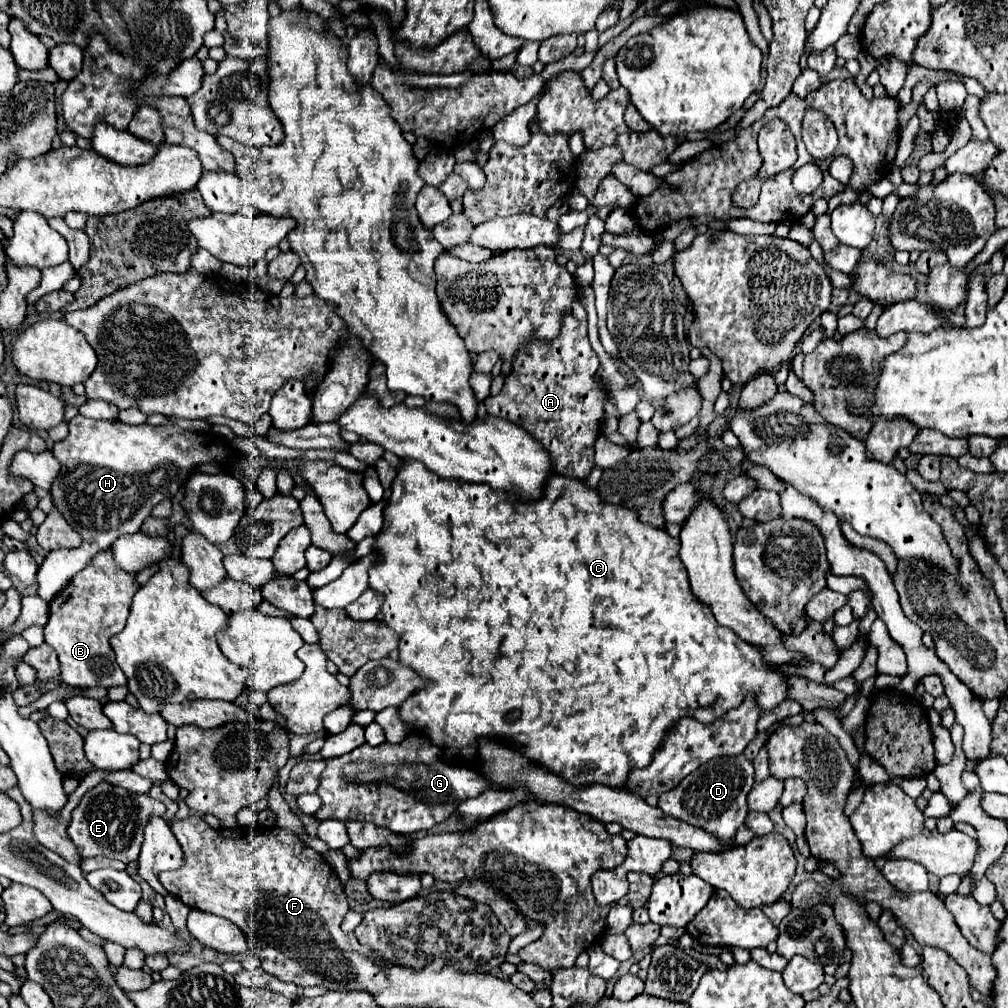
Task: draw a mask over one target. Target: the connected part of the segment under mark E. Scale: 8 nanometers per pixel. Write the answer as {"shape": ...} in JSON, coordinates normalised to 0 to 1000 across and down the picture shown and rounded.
{"shape":[[[100,776],[92,784],[84,786],[80,796],[72,804],[66,827],[70,829],[70,833],[74,835],[82,851],[106,849],[106,851],[114,851],[128,857],[138,851],[144,817],[148,815],[152,808],[162,810],[162,806],[164,806],[164,800],[148,792],[146,788],[128,786],[124,782]]]}

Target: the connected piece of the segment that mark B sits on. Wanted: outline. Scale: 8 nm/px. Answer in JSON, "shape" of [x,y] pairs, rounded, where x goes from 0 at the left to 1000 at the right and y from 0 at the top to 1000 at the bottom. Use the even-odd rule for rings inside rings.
{"shape":[[[102,546],[96,548],[88,562],[76,567],[70,577],[49,597],[45,637],[53,641],[59,651],[61,675],[64,679],[76,683],[110,683],[126,677],[118,659],[114,657],[114,647],[108,633],[124,623],[130,595],[136,585],[138,579],[134,569],[128,571],[128,567],[120,567],[120,563],[112,560],[108,546]]]}

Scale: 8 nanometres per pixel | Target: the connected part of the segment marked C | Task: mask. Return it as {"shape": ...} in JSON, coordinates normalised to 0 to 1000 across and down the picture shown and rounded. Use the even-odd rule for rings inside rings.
{"shape":[[[400,455],[394,464],[394,472],[390,474],[388,492],[380,504],[380,524],[372,532],[370,550],[372,556],[366,563],[366,579],[380,591],[378,607],[382,619],[398,629],[396,657],[408,661],[418,673],[426,677],[420,685],[414,685],[398,698],[396,710],[404,714],[412,726],[424,728],[430,738],[441,742],[441,750],[445,754],[467,756],[473,746],[473,730],[483,730],[487,734],[501,730],[503,734],[515,736],[519,740],[517,746],[523,752],[539,756],[543,764],[561,772],[564,778],[598,778],[604,782],[622,782],[620,776],[624,764],[644,760],[648,746],[674,712],[688,710],[693,716],[705,718],[725,702],[731,702],[741,688],[749,688],[757,704],[769,702],[779,694],[779,671],[763,665],[763,659],[755,653],[751,641],[737,637],[727,625],[713,621],[705,605],[686,589],[680,562],[674,556],[674,536],[666,534],[656,524],[648,524],[632,516],[632,508],[624,508],[624,504],[596,500],[592,486],[584,484],[580,476],[549,470],[545,472],[545,484],[541,484],[541,492],[537,492],[533,500],[513,500],[509,492],[489,488],[489,484],[483,480],[438,476],[438,472],[422,468],[420,459]],[[604,613],[616,613],[616,621],[604,623]],[[511,704],[515,704],[515,712],[511,716],[503,714],[503,708]]]}

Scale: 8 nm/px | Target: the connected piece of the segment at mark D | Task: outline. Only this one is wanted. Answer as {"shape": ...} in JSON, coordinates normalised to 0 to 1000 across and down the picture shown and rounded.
{"shape":[[[713,750],[699,756],[688,768],[684,768],[672,782],[654,790],[654,802],[674,813],[680,813],[691,821],[709,827],[713,833],[725,833],[731,821],[743,808],[741,788],[749,778],[747,758],[735,750]]]}

